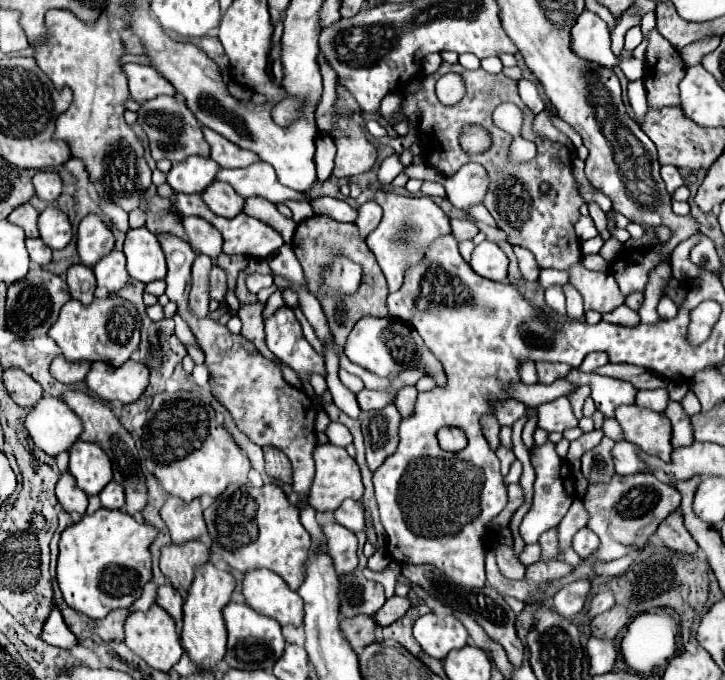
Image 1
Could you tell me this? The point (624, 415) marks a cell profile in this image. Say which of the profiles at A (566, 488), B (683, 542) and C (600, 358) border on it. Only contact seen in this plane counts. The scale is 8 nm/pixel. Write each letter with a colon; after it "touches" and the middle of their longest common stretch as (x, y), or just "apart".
A: apart
B: apart
C: apart

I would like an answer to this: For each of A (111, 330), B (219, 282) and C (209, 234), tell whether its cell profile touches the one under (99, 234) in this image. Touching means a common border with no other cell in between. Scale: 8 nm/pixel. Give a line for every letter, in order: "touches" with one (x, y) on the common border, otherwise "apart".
A: apart
B: apart
C: apart

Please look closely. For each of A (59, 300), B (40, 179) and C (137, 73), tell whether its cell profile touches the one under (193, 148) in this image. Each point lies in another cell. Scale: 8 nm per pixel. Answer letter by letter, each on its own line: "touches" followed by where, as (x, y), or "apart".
A: apart
B: apart
C: touches (159, 95)

